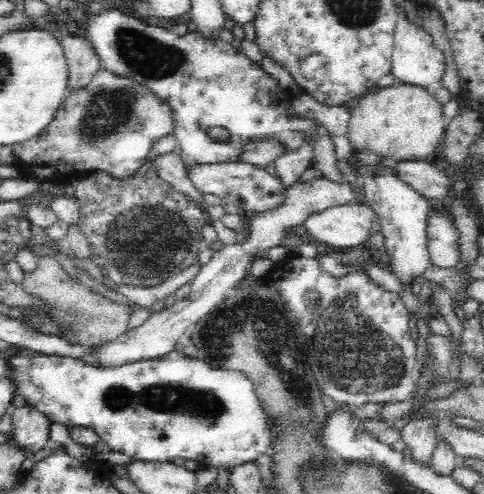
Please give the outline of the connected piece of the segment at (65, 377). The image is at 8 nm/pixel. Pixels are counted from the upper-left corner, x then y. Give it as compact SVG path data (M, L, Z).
M179 349L169 352L166 356L156 360L140 360L119 365L96 365L70 357L37 353L32 353L32 356L29 356L29 354L29 351L25 351L24 354L10 356L10 361L18 369L18 381L20 381L20 384L18 384L17 392L25 396L26 402L35 406L49 421L60 422L70 429L79 426L92 428L112 450L123 452L126 456L130 456L133 461L160 463L192 459L196 460L200 466L225 467L231 470L237 464L254 459L259 460L261 455L266 454L270 433L268 433L268 427L266 427L265 418L255 395L253 384L243 372L214 370L205 362L202 362L200 357L196 359L189 357Z

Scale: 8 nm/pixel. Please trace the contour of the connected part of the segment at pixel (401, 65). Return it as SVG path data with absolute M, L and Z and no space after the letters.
M405 12L398 13L398 26L391 52L391 71L396 82L432 89L444 74L444 55L432 43L432 37L422 27L410 22Z

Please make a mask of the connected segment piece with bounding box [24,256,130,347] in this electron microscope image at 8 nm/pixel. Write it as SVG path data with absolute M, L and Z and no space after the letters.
M41 256L36 270L26 274L24 285L26 291L33 296L40 296L48 303L52 303L54 311L54 320L60 322L64 333L62 337L70 341L82 343L82 345L100 347L116 341L120 336L124 336L128 329L128 320L130 318L130 307L112 303L110 300L97 294L90 295L90 289L81 286L79 282L73 282L65 274L60 263L49 256Z

